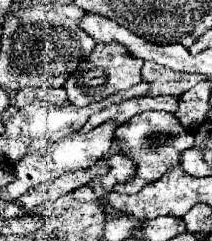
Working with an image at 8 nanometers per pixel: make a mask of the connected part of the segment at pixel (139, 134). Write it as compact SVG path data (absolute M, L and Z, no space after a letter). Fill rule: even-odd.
M144 111L132 117L127 123L117 127L115 131L115 141L117 147L123 155L129 155L133 163L137 163L137 175L129 183L118 184L115 186L117 193L137 193L143 185L157 181L167 169L179 165L179 153L193 147L193 135L188 133L180 124L179 120L171 113L165 111ZM153 133L170 134L170 139L158 139L153 137Z

